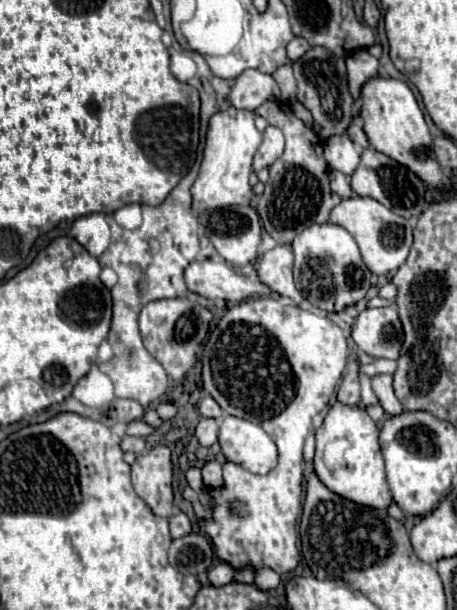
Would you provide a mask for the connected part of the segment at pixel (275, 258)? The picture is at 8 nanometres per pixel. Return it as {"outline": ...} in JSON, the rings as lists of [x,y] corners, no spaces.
{"outline":[[[276,246],[270,252],[258,256],[258,278],[266,286],[270,286],[276,294],[294,300],[296,304],[302,302],[302,294],[292,280],[292,264],[294,256],[288,246]]]}

